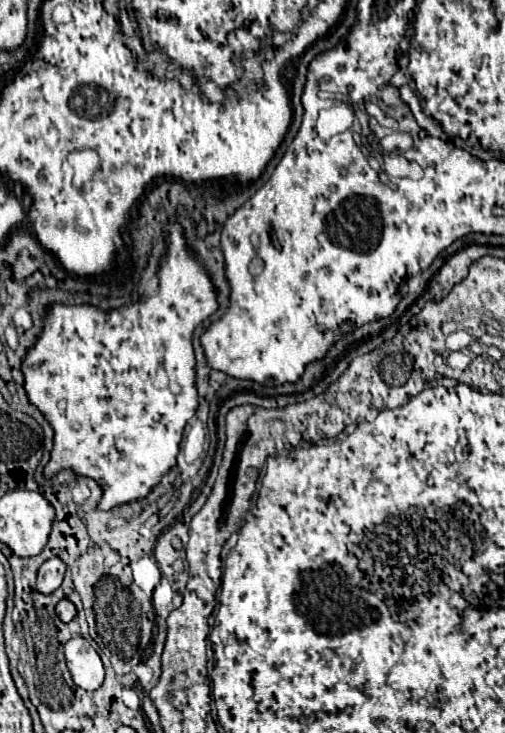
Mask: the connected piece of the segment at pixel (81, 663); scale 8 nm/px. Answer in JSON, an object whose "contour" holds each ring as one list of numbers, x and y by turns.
{"contour":[[73,637,65,643,65,661,71,671,75,685,85,691,95,691,103,685,105,669,101,657,91,647,91,643,83,637]]}

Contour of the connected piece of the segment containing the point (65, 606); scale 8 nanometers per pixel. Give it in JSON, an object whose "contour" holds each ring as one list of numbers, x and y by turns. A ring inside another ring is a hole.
{"contour":[[61,599,61,601,57,603,55,611,57,611,57,615,59,615,59,619,61,619,63,623,69,623,69,621,75,619,75,615,77,615,77,609,75,609,75,605,73,605,69,599]]}

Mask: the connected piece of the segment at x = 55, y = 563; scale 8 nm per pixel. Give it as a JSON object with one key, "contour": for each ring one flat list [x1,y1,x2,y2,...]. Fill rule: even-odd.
{"contour":[[59,557,47,559,39,567,39,573,37,573,37,591,43,593,43,595,53,593,61,585,63,575,65,575,65,569,67,567,65,567,65,563]]}

